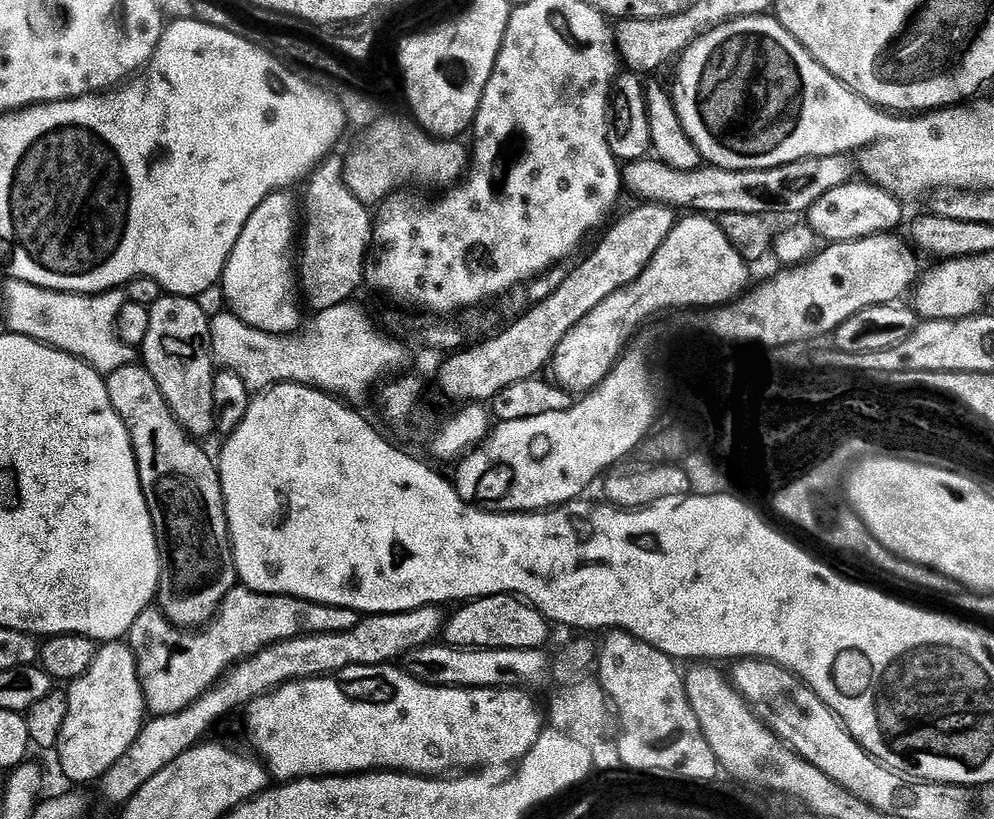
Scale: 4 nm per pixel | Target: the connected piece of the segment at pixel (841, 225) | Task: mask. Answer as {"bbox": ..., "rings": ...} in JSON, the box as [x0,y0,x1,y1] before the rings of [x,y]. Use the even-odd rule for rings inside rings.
{"bbox":[806,182,902,242],"rings":[[[849,182],[834,187],[814,202],[806,213],[807,227],[824,242],[850,242],[869,236],[886,234],[892,231],[902,220],[900,214],[901,201],[892,196],[884,188],[866,182]]]}

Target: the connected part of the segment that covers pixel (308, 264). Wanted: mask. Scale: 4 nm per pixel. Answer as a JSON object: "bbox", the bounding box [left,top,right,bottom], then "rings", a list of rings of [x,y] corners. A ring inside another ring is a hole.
{"bbox":[298,158,374,313],"rings":[[[329,158],[324,161],[323,164],[320,165],[319,168],[316,169],[314,175],[311,177],[312,185],[308,188],[308,229],[303,229],[302,232],[302,247],[299,249],[298,252],[298,284],[299,287],[302,289],[302,296],[303,299],[306,301],[308,299],[308,304],[312,307],[311,311],[313,313],[321,312],[322,310],[330,310],[330,306],[338,306],[339,304],[347,304],[349,301],[353,299],[352,296],[355,294],[356,291],[359,290],[360,284],[361,288],[362,285],[365,283],[364,278],[364,262],[368,259],[368,250],[372,243],[372,230],[374,227],[374,216],[373,213],[370,211],[370,208],[364,205],[362,202],[358,200],[350,192],[347,186],[344,184],[344,173],[342,171],[342,164],[341,161],[336,158]]]}

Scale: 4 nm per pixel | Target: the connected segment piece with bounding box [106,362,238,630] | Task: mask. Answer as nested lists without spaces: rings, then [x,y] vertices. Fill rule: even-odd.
[[[143,363],[107,373],[106,383],[110,402],[132,439],[140,485],[156,531],[160,581],[155,603],[175,627],[203,629],[220,611],[226,594],[238,584],[217,465],[176,421],[158,382]]]

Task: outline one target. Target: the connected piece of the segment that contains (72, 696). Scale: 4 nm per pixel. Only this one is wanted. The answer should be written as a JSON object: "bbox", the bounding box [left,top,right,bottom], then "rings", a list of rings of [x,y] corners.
{"bbox":[54,642,146,784],"rings":[[[104,642],[96,649],[94,662],[78,679],[67,685],[68,709],[66,720],[62,722],[60,737],[54,749],[55,755],[60,755],[60,764],[64,772],[72,780],[84,784],[87,780],[99,781],[104,773],[109,772],[138,738],[140,729],[146,723],[146,709],[144,707],[144,691],[140,685],[140,675],[136,669],[136,659],[132,649],[124,642]]]}

